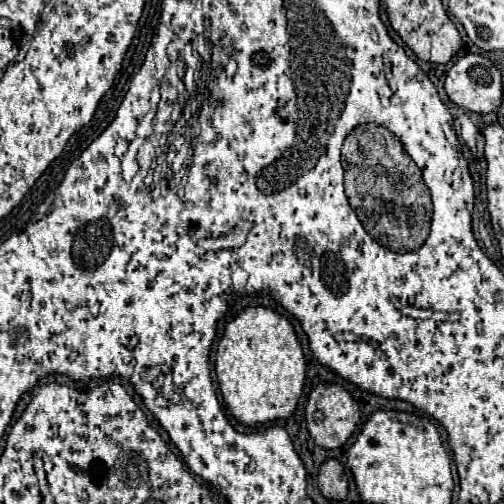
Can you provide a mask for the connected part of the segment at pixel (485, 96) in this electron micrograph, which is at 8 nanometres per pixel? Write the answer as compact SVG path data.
M465 54L461 56L453 68L447 72L447 80L445 80L445 92L449 96L451 102L455 102L457 106L471 110L471 112L479 112L479 114L487 114L499 108L501 100L503 100L503 84L501 84L501 74L499 70L493 66L491 60L479 56L479 54Z

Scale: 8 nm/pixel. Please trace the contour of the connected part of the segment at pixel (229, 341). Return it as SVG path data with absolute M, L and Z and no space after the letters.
M247 306L227 322L217 346L215 374L223 402L247 426L289 418L305 382L305 356L293 324L269 306Z

